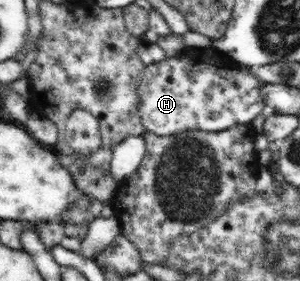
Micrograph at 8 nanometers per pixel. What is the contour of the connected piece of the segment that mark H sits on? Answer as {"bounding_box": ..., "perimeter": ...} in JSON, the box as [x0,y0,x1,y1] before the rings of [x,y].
{"bounding_box":[139,59,268,136],"perimeter":[[[165,59],[163,62],[145,66],[141,81],[139,81],[139,106],[142,116],[142,125],[146,131],[159,136],[173,135],[183,131],[219,132],[230,129],[239,124],[250,124],[258,115],[268,111],[267,102],[263,101],[261,85],[249,66],[231,61],[229,65],[217,67],[205,62],[193,63],[191,59]]]}

